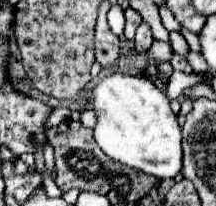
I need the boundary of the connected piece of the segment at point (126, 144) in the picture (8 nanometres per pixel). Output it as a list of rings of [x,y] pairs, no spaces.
[[[110,72],[94,86],[90,104],[96,112],[94,140],[106,156],[156,178],[174,178],[180,174],[180,126],[164,92],[152,80],[144,76]]]

